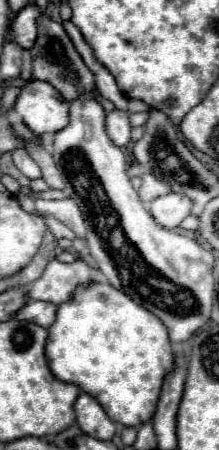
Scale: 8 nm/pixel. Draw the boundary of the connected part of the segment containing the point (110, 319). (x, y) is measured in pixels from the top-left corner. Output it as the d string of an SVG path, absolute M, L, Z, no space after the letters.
M89 282L79 286L71 300L57 306L57 318L47 328L45 356L49 370L61 382L75 384L83 392L89 392L101 406L111 414L113 422L123 426L141 426L151 420L155 412L155 402L159 400L159 386L163 384L163 374L171 366L171 342L167 338L167 328L155 314L147 308L135 304L127 294L113 288L107 282Z

